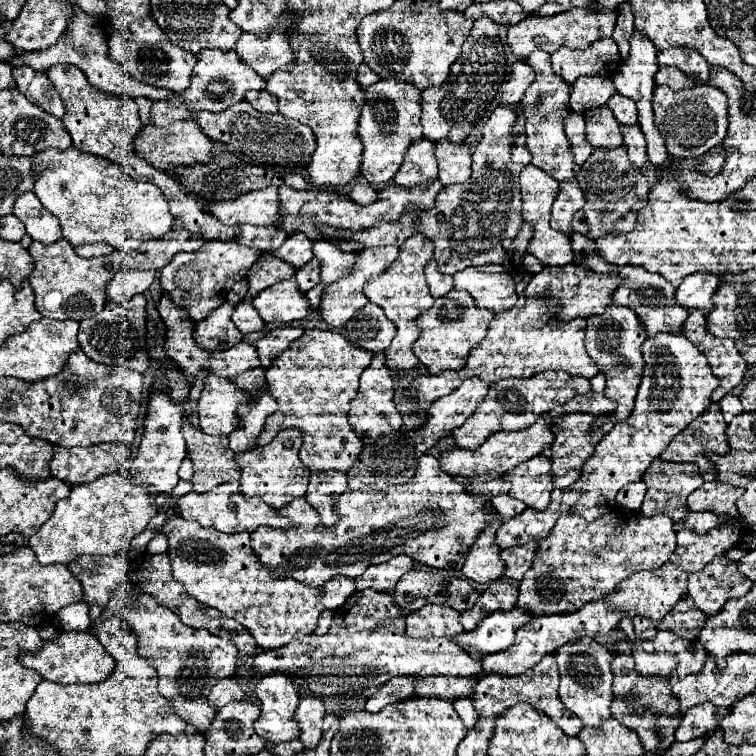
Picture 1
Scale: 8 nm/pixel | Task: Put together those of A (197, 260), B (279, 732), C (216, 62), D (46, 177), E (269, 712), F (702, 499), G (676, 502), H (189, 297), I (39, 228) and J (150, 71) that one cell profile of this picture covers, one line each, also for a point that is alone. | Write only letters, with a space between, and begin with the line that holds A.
A H
B E
C
D
F
G
I
J

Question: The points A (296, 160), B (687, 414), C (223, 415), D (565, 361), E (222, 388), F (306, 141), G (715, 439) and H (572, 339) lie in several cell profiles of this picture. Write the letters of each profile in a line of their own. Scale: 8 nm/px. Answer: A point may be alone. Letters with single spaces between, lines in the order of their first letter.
A F
B
C E
D H
G

